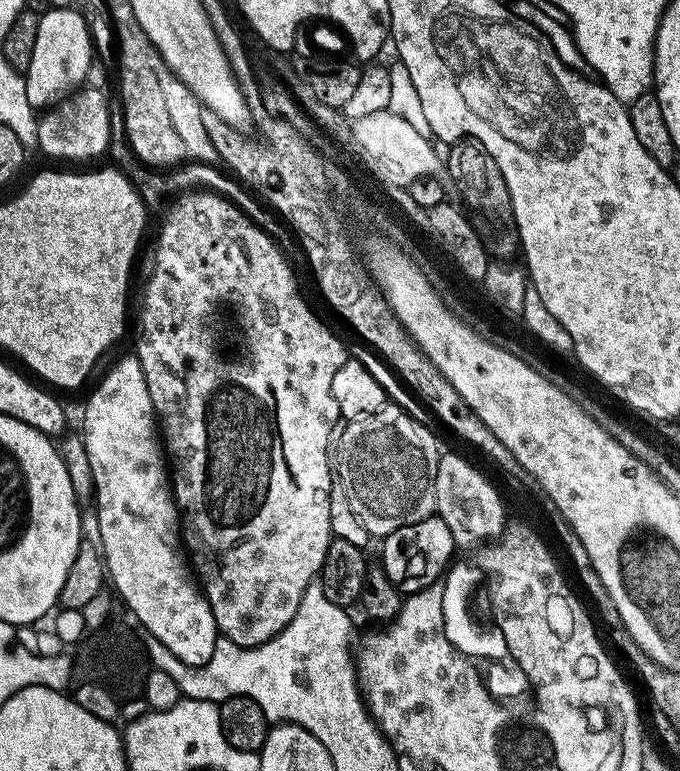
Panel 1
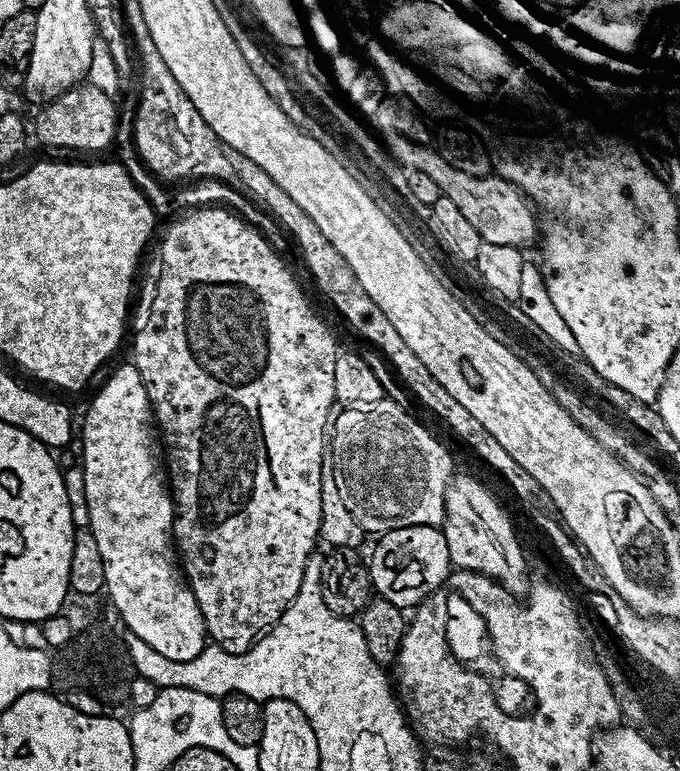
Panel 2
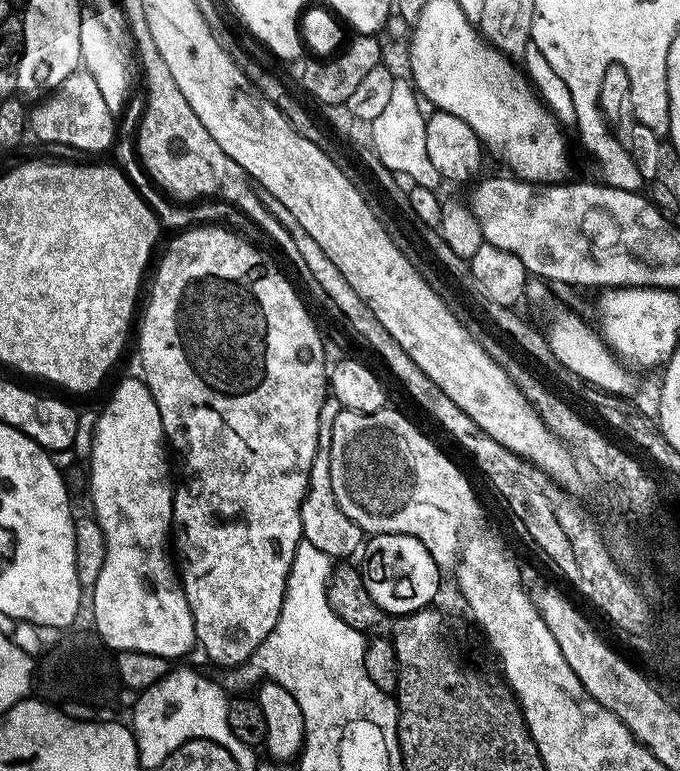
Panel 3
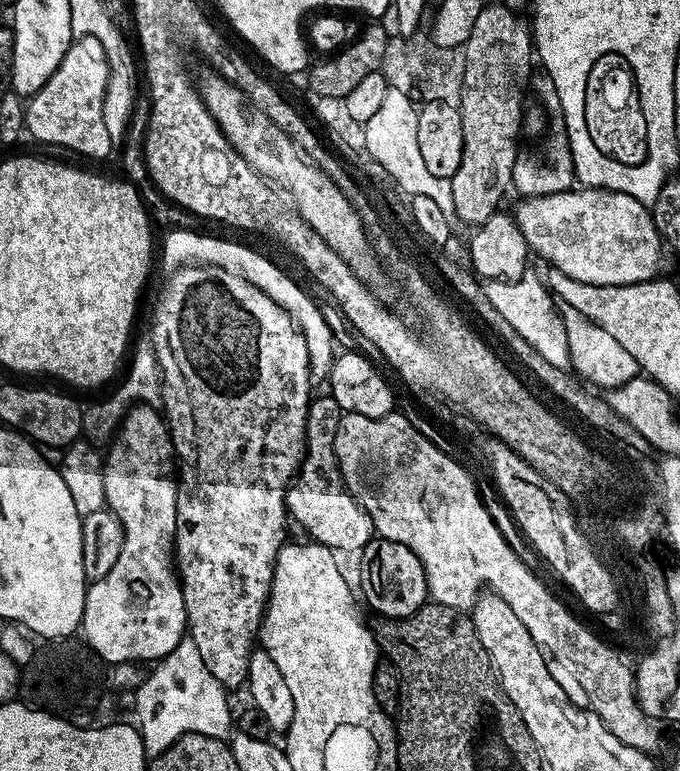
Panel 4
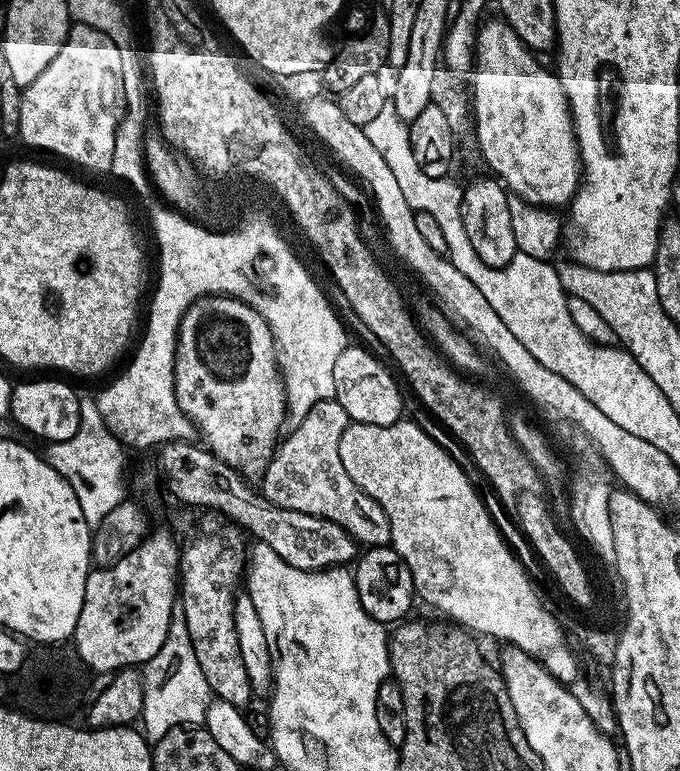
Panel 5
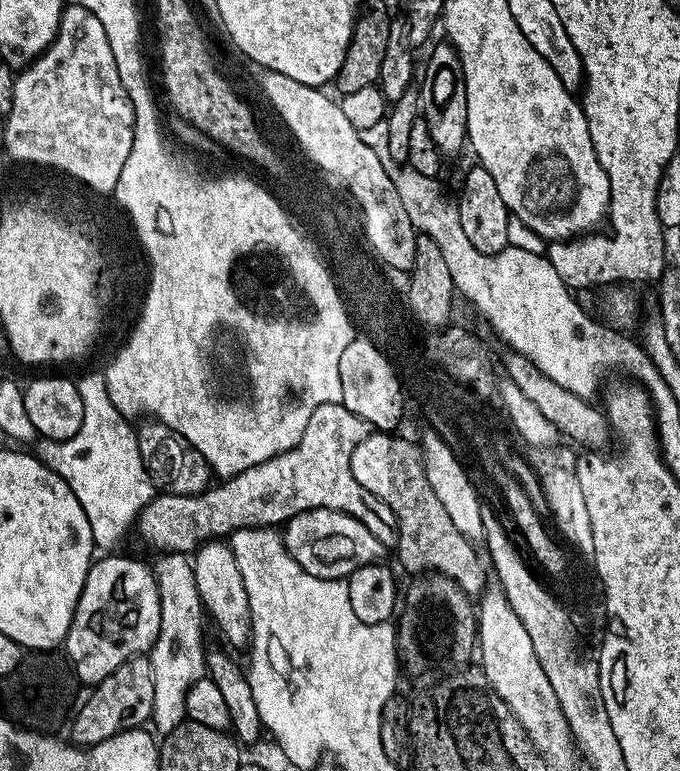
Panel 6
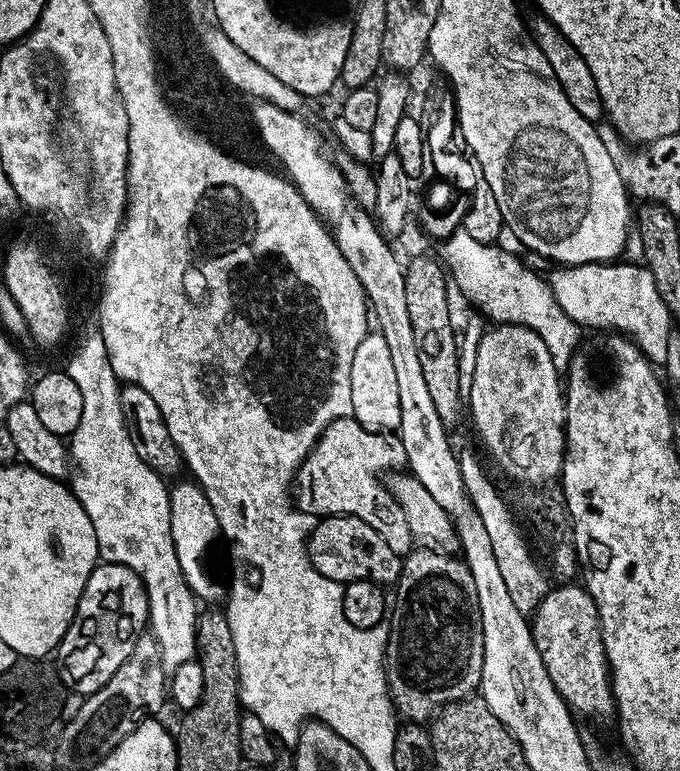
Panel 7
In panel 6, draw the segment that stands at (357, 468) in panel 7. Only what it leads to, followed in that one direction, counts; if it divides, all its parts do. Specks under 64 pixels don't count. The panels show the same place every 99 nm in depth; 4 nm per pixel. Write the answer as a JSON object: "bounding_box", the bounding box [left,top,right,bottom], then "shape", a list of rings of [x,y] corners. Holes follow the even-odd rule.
{"bounding_box":[134,403,400,553],"shape":[[[342,403],[318,406],[314,414],[310,414],[310,422],[302,433],[302,438],[290,450],[262,462],[258,466],[250,466],[250,470],[240,472],[236,476],[229,476],[223,482],[210,486],[205,492],[196,496],[169,496],[167,494],[153,495],[152,500],[135,517],[134,532],[137,532],[152,548],[164,548],[168,552],[193,553],[201,542],[215,540],[217,538],[231,537],[237,528],[263,528],[265,526],[283,526],[290,518],[302,514],[306,510],[325,508],[326,510],[338,510],[358,518],[378,542],[384,544],[385,549],[392,550],[400,543],[400,527],[398,518],[382,498],[370,494],[366,486],[354,478],[350,458],[354,446],[367,438],[370,425],[358,414],[346,410]]]}

